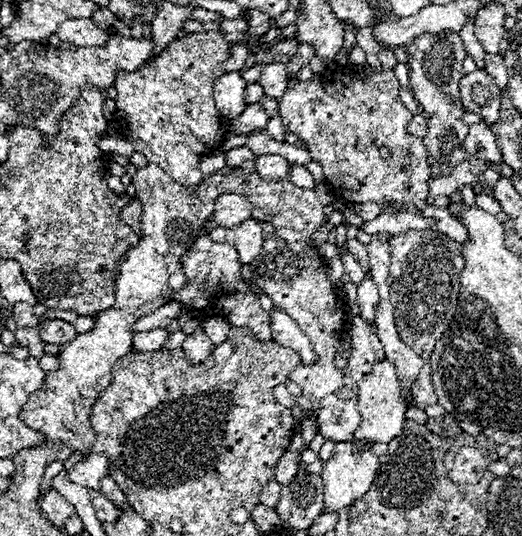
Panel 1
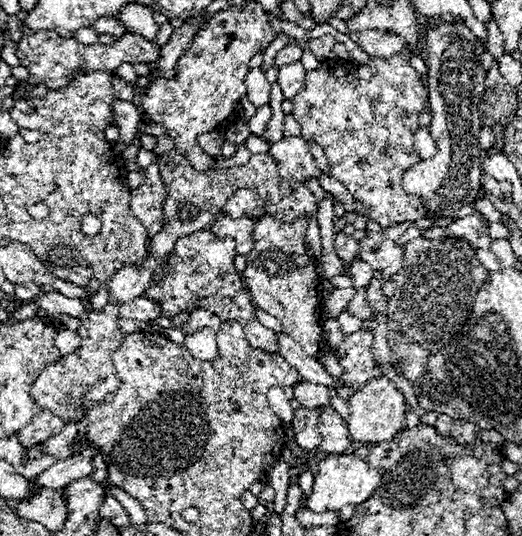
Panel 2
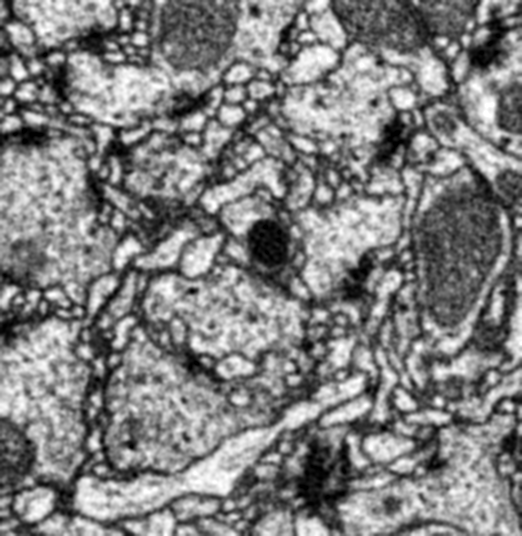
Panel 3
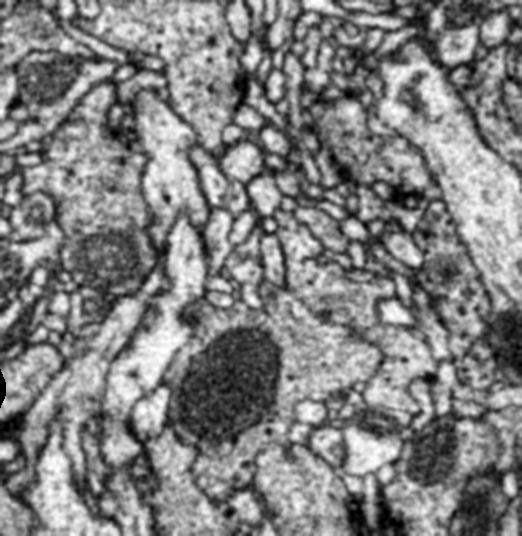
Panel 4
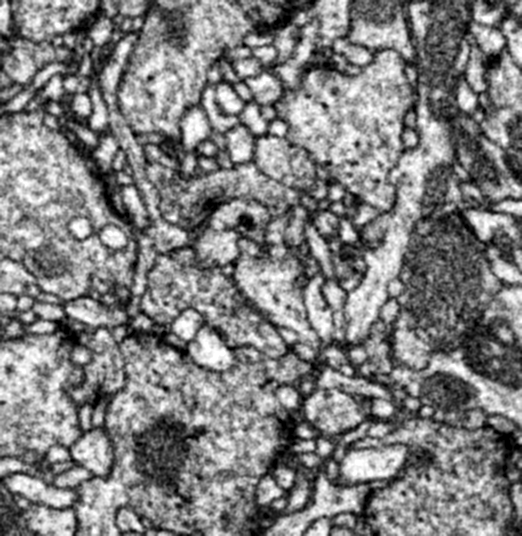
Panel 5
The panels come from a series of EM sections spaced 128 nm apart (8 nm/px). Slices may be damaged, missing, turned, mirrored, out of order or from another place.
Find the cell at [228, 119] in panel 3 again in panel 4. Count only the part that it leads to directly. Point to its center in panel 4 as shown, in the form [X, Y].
[239, 19]

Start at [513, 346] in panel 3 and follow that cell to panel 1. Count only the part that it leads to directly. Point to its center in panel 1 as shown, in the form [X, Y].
[349, 121]

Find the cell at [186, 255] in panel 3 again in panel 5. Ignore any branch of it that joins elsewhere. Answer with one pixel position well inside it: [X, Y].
[216, 248]

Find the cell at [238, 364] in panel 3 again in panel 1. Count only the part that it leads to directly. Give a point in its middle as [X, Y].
[197, 348]

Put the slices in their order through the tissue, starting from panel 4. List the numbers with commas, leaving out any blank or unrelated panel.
4, 1, 2, 5, 3

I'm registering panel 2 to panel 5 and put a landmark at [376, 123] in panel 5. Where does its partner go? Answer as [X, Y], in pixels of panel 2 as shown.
[387, 127]

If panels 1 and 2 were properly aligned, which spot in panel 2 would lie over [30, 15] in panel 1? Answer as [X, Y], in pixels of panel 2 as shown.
[53, 7]

